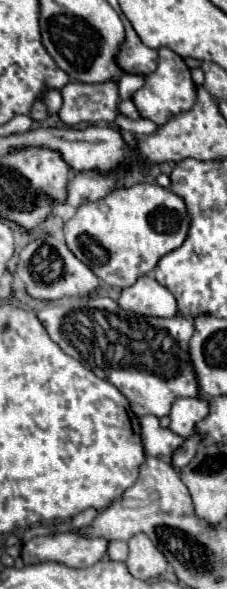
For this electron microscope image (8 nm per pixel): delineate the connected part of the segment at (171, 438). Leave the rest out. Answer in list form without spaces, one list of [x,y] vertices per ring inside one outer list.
[[[143,416],[139,422],[144,452],[149,456],[172,455],[185,442],[185,438],[177,436],[173,430],[161,428],[157,416]]]

